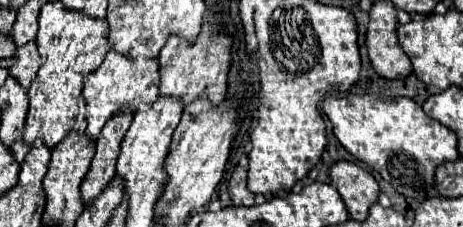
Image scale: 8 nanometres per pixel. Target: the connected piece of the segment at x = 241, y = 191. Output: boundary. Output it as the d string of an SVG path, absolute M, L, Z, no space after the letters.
M236 167L236 171L232 173L232 179L228 183L228 193L234 205L244 205L244 207L252 207L254 205L254 193L248 191L246 187L246 171L242 167Z

